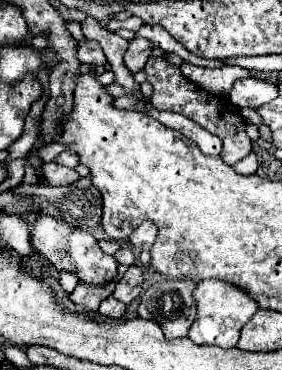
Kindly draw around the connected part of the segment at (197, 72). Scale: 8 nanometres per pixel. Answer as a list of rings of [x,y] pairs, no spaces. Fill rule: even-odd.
[[[190,62],[180,64],[182,74],[196,82],[200,88],[208,90],[210,94],[226,96],[232,90],[232,84],[242,78],[255,78],[249,70],[238,68],[238,66],[222,66],[222,68],[204,68],[204,66],[194,66]]]

